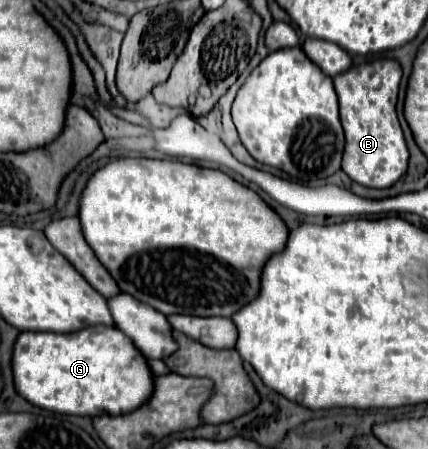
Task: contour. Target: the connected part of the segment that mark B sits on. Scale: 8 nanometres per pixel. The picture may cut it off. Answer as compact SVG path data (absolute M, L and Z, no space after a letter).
M372 59L334 77L340 121L346 135L342 171L364 187L390 187L408 169L408 149L396 117L402 69L396 59Z

